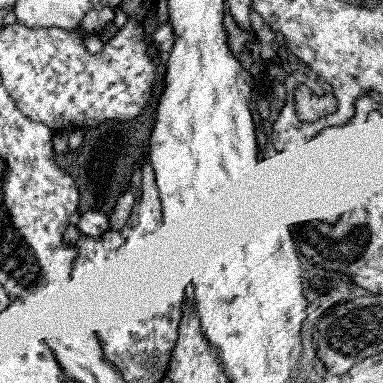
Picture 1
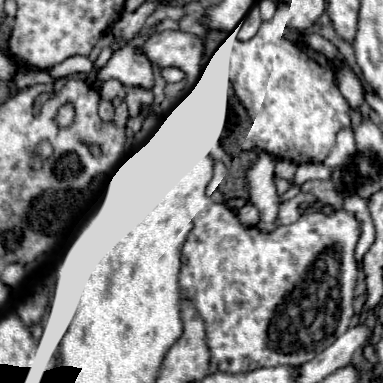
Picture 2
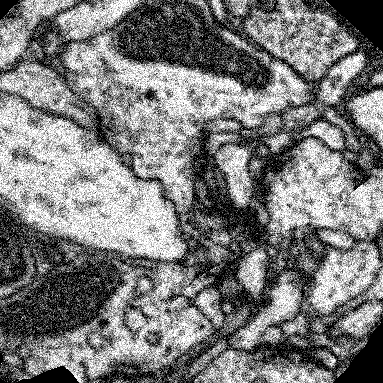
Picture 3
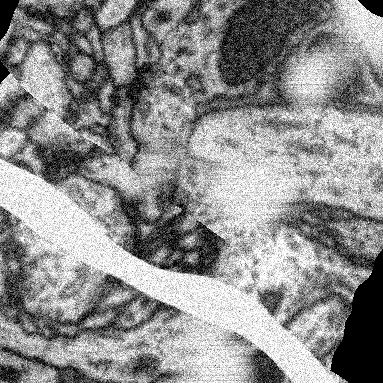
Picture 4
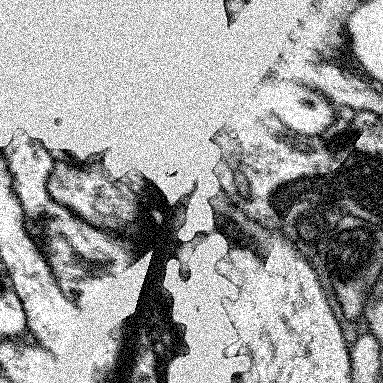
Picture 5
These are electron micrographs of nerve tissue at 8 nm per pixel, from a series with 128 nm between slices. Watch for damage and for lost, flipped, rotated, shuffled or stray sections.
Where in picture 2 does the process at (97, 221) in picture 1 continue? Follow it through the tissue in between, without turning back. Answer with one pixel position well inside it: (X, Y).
(260, 173)

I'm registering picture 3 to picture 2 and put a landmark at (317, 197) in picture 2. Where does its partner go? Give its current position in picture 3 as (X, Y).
(264, 114)

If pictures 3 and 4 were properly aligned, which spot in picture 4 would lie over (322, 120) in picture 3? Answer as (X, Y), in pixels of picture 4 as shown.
(69, 351)

